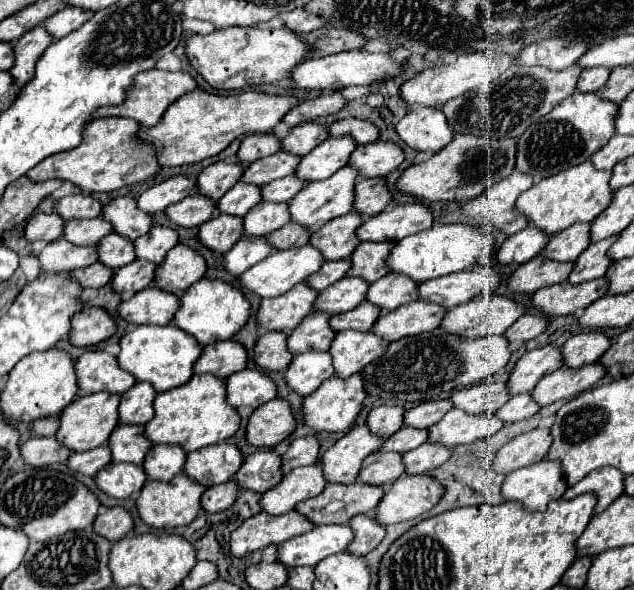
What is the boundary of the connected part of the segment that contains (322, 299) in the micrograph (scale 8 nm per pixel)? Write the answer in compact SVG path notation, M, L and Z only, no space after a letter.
M344 277L318 293L314 301L314 311L322 311L328 315L346 313L364 301L366 291L366 281L358 277Z

